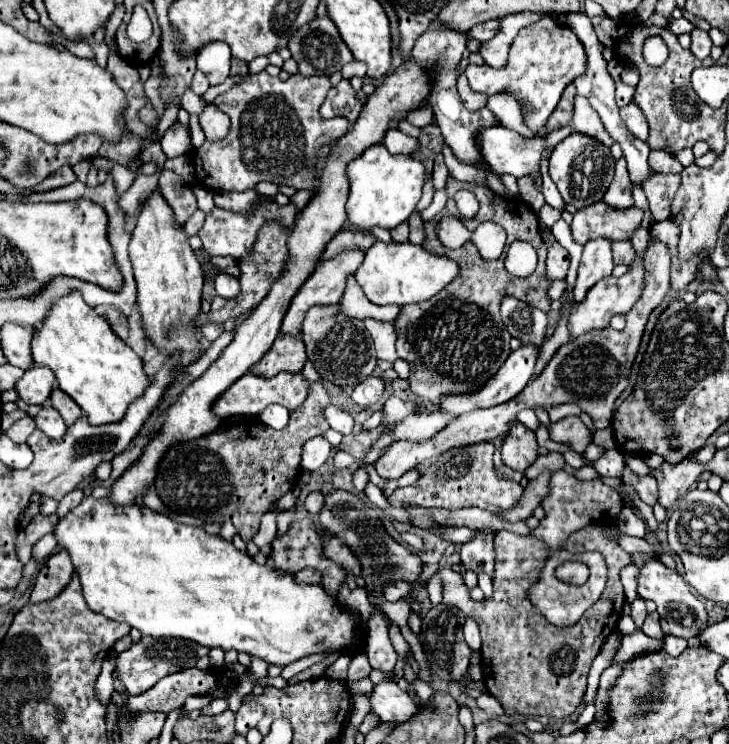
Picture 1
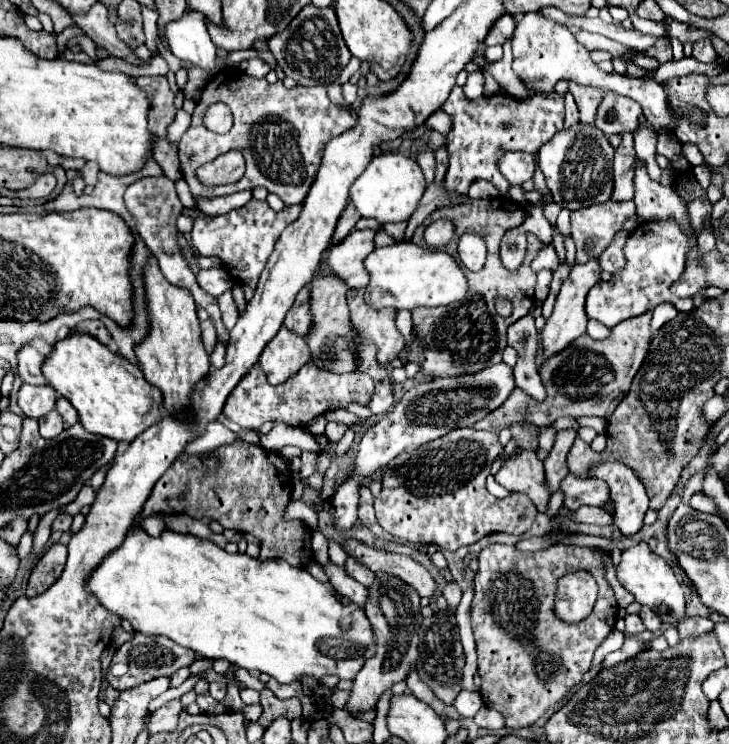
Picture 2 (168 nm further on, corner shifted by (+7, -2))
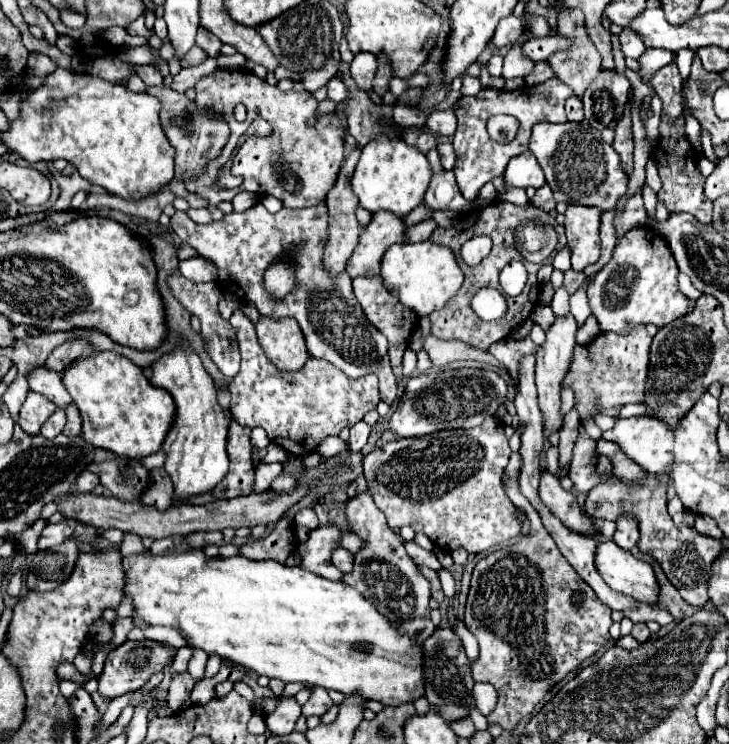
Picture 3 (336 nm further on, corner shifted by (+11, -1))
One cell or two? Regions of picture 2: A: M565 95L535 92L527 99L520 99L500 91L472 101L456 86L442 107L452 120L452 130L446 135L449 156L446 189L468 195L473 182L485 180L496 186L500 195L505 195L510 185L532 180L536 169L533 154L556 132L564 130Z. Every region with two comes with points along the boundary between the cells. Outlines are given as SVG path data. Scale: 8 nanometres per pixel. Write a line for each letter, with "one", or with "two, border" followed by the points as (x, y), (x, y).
A: two, border (532, 155), (524, 151), (510, 150), (499, 159), (498, 168), (500, 173), (510, 184)

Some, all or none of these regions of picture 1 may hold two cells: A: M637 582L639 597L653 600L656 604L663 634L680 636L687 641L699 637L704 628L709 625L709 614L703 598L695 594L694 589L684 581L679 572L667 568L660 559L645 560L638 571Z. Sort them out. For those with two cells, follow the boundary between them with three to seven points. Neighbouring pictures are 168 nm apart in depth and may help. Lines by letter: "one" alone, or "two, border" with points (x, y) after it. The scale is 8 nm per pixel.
A: one

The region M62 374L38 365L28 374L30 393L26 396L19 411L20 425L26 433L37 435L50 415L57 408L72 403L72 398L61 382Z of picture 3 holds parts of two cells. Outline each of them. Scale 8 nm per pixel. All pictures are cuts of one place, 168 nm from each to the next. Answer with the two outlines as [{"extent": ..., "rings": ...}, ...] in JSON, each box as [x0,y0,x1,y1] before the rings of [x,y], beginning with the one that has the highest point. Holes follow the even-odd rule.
[{"extent":[28,364,72,408],"rings":[[[46,364],[38,365],[28,374],[30,391],[41,393],[47,397],[57,408],[64,408],[72,403],[72,398],[61,382],[62,374],[46,368]]]},{"extent":[16,391,57,435],"rings":[[[30,391],[19,411],[19,420],[16,424],[20,425],[26,433],[37,435],[50,415],[55,412],[57,405],[53,404],[41,393]]]}]

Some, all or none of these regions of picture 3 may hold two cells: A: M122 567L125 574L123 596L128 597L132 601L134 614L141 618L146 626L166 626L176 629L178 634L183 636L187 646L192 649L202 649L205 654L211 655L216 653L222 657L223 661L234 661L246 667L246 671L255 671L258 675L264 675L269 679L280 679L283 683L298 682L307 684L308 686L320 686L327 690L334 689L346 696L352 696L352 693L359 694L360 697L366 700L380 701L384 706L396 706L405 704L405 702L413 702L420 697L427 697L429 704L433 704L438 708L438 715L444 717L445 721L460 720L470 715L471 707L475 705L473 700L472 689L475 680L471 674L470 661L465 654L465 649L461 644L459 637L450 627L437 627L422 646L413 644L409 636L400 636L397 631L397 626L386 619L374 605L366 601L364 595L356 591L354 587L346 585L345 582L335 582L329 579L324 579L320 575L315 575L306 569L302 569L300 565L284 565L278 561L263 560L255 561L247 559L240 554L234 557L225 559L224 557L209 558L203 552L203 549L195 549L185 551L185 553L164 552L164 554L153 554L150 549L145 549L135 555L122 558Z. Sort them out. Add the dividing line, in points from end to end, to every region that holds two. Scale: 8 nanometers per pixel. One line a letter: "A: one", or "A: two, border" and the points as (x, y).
A: two, border (422, 646), (420, 651), (424, 695)

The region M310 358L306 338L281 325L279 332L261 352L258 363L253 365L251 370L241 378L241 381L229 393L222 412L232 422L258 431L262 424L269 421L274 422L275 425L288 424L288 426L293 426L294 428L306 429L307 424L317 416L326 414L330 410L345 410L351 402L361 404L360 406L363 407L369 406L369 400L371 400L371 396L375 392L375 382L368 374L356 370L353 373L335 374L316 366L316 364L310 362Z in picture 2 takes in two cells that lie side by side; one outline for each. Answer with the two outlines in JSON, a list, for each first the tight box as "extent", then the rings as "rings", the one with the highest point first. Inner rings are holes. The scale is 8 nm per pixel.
[{"extent":[258,325,310,385],"rings":[[[281,325],[279,332],[261,352],[258,363],[267,381],[279,385],[297,375],[310,358],[306,338]]]},{"extent":[222,361,375,431],"rings":[[[310,361],[297,372],[297,375],[287,379],[283,384],[274,385],[267,381],[265,372],[257,363],[229,393],[222,412],[232,422],[256,431],[269,421],[275,425],[288,424],[294,428],[306,429],[307,424],[317,416],[330,410],[345,410],[351,402],[368,407],[374,392],[375,382],[368,374],[356,370],[353,373],[335,374]]]}]

